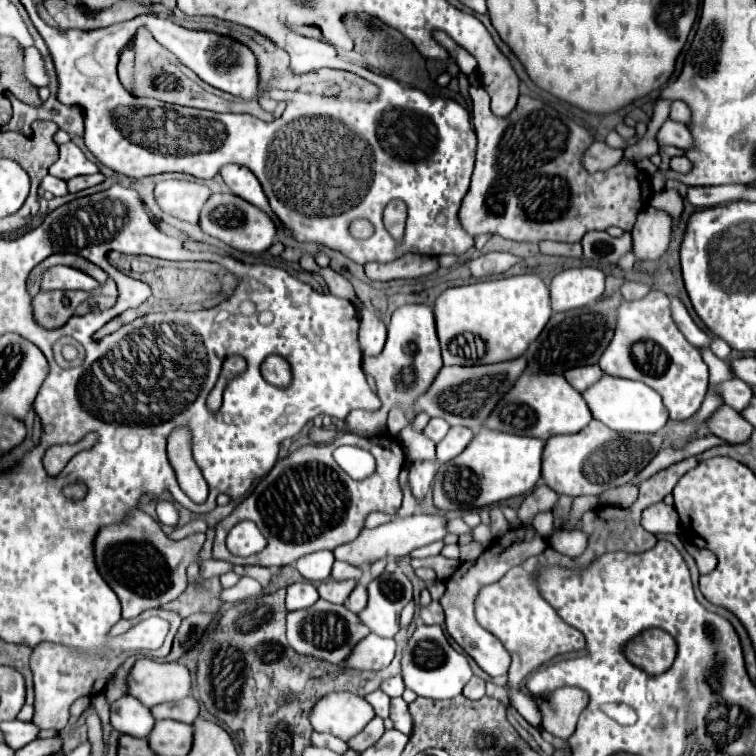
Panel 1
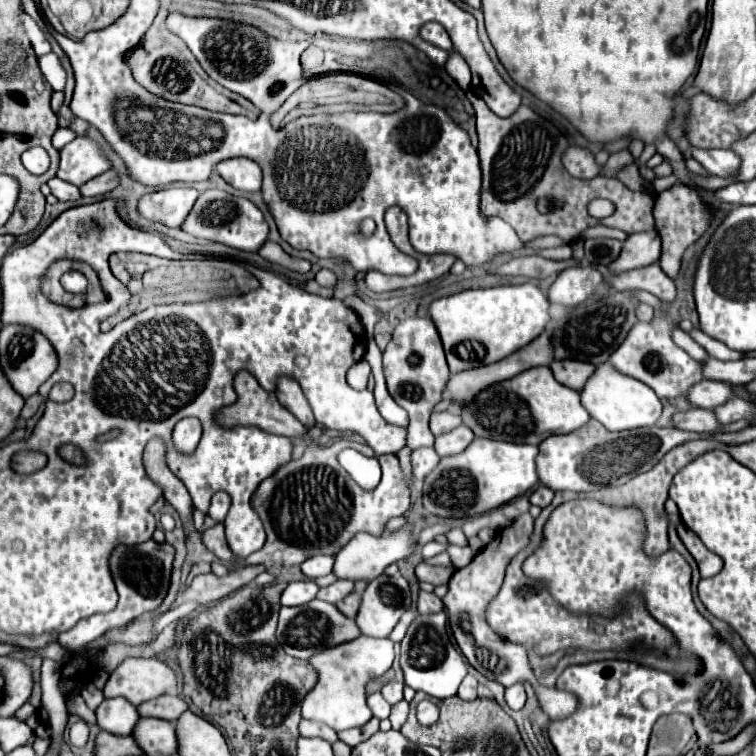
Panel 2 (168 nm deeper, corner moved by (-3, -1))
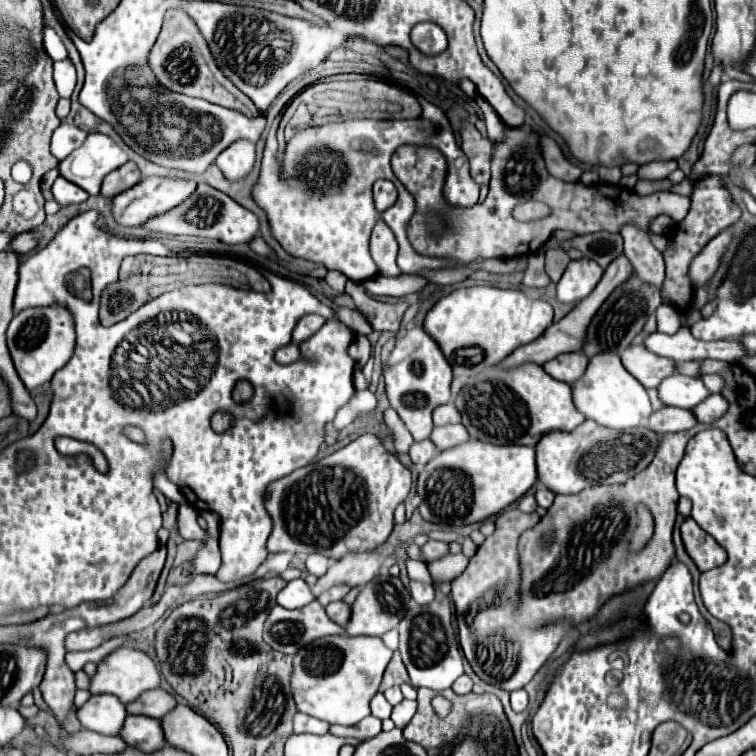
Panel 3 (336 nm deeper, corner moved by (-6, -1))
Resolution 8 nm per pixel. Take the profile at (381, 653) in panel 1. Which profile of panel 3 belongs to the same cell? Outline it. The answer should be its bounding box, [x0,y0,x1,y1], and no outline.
[290,635,392,725]

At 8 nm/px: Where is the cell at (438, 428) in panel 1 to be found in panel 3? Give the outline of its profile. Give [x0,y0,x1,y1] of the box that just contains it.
[434,403,460,425]

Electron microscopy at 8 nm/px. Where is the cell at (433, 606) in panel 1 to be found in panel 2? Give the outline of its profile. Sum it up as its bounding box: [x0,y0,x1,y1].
[417,591,443,615]

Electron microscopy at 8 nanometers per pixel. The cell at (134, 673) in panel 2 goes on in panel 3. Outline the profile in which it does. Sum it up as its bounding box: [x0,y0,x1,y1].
[90,647,160,703]

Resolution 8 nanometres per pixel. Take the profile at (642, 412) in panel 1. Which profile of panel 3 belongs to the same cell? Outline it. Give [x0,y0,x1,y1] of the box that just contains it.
[572,353,652,429]

